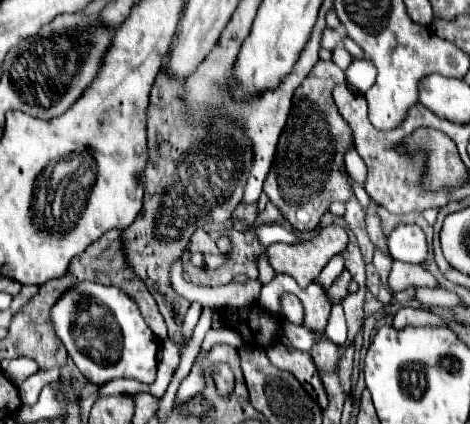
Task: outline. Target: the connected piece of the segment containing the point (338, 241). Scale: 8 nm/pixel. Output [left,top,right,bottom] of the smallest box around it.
[266,224,348,286]

